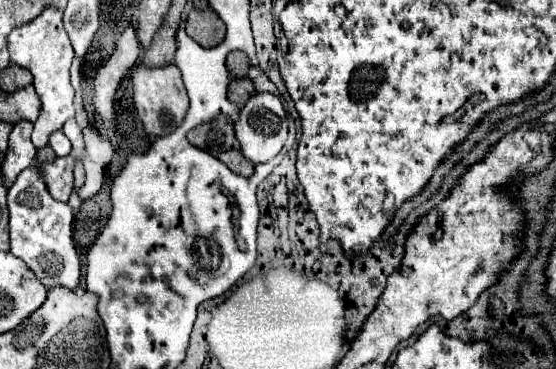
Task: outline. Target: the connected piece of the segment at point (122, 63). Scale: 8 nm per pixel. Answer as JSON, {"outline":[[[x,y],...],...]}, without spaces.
{"outline":[[[128,29],[120,39],[118,47],[110,55],[110,59],[98,69],[94,79],[94,107],[104,121],[114,119],[114,101],[116,91],[122,77],[130,67],[136,65],[140,57],[140,43],[136,39],[134,29]]]}

